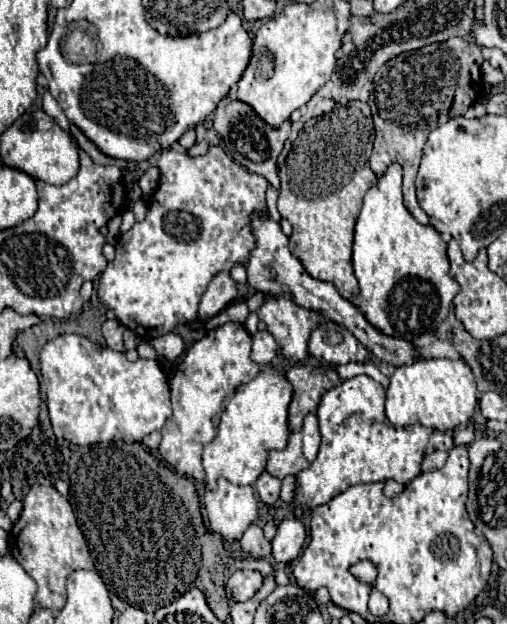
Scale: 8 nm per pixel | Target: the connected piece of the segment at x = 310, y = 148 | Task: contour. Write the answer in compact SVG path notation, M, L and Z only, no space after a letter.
M354 100L336 106L322 118L308 120L292 142L280 172L282 188L278 196L278 212L294 226L290 252L304 264L312 278L336 284L346 300L356 300L360 294L352 270L354 224L364 194L378 182L368 166L370 124L372 116L368 106Z

